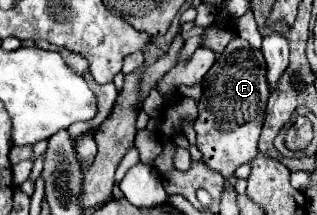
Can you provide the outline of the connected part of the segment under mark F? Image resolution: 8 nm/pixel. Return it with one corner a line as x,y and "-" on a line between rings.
236,36
230,40
230,44
224,48
222,54
216,56
216,62
212,64
212,68
208,70
208,74
202,80
202,88
204,94
198,102
198,120
194,122
194,130
196,130
196,146
204,156
206,166
210,166
212,170
218,170
222,176
232,176
234,170
240,164
250,162
256,156
256,142
260,136
260,128
264,124
264,116
266,116
266,102
270,96
270,84
266,78
266,60
262,56
260,50
248,50
242,48
246,46
246,42

